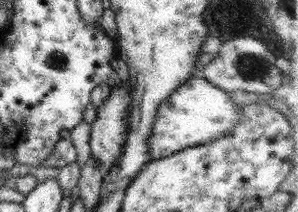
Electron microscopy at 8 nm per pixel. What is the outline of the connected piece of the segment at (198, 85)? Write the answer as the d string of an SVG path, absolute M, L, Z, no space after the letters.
M191 76L169 94L165 102L159 104L148 141L150 158L156 160L216 140L228 134L239 123L240 117L237 104L228 97L228 93L212 86L202 77Z

